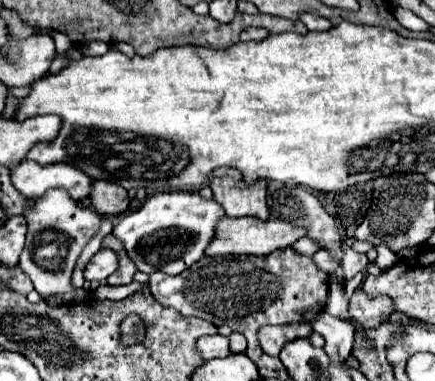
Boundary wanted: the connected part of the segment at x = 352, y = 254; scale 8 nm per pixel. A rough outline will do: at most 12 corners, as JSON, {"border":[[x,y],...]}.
{"border":[[344,249],[342,275],[352,279],[366,265],[368,257]]}

